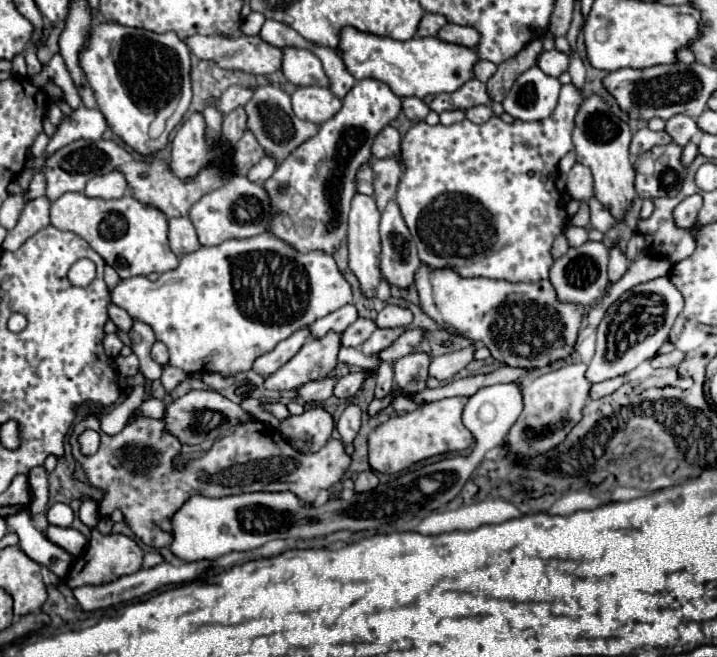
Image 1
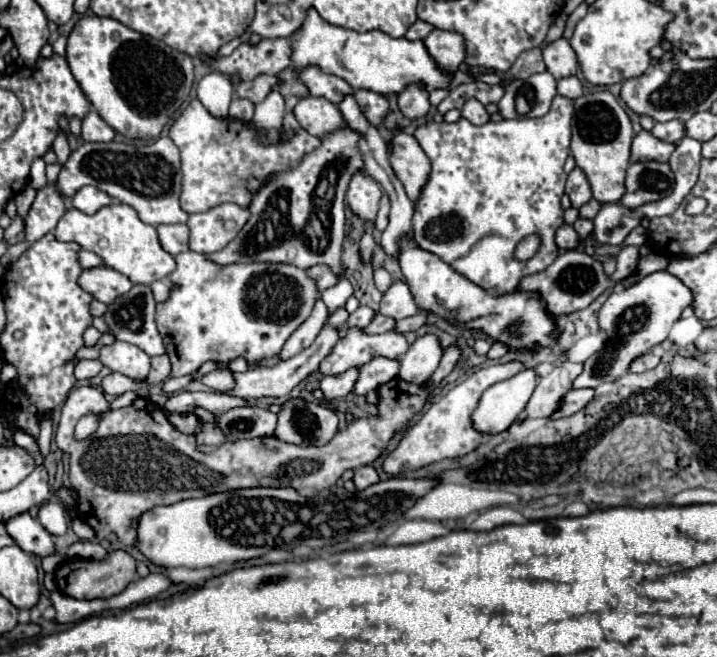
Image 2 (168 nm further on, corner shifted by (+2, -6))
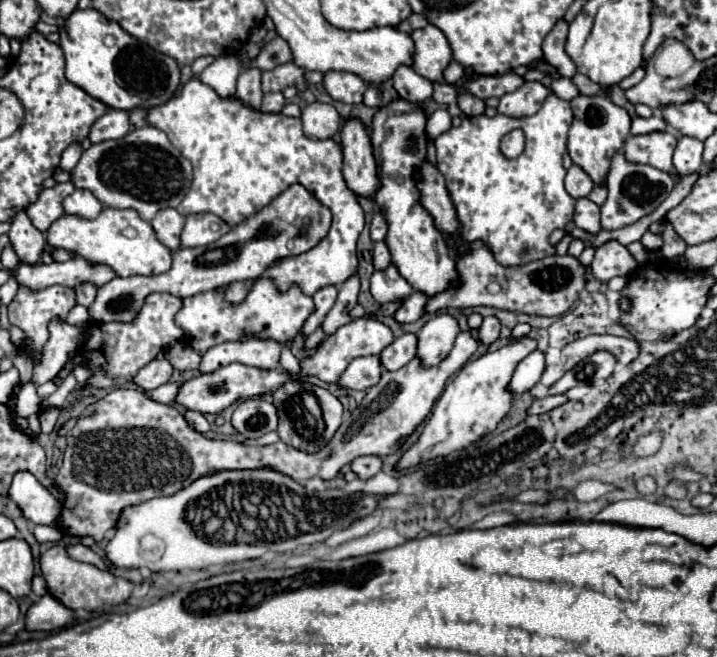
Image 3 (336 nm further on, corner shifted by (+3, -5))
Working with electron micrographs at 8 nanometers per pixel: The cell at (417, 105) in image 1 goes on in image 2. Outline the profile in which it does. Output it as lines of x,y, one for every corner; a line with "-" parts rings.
409,83
399,93
399,109
405,117
417,119
427,115
431,103
429,103
429,91
421,83

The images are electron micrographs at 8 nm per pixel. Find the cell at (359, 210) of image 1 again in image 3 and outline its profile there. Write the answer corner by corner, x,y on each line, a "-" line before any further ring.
358,120
346,122
342,128
344,150
344,180
348,188
364,198
372,198
380,190
378,164
372,154
370,138

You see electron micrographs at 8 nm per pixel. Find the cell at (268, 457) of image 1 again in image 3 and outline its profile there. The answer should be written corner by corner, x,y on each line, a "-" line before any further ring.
460,332
452,352
432,368
422,368
418,358
408,362
404,368
396,372
384,372
380,382
372,388
368,388
362,404
344,418
342,426
334,434
334,438
316,454
300,452
292,446
286,446
284,442
276,442
270,446
242,446
238,442
226,442
226,440
208,440
200,432
192,430
182,410
176,410
172,406
164,406
148,398
138,388
118,388
110,392
106,398
96,400
94,404
94,416
82,414
80,422
66,434
66,452
62,468
56,476
56,486
66,494
66,500
62,502
62,514
60,514
60,528
62,532
68,532
70,536
92,536
96,542
100,542
108,530
116,528
116,522
120,520
120,514
128,506
136,506
140,502
146,502
156,496
172,496
180,492
184,486
190,486
202,476
218,474
220,470
258,470
258,468
272,468
284,476
290,476
296,482
306,482
310,478
322,478
332,480
340,472
342,466
350,464
358,456
388,456
394,454
396,448
414,432
418,424
430,414
434,402
442,394
446,380
458,372
470,356
476,352
478,342
470,332

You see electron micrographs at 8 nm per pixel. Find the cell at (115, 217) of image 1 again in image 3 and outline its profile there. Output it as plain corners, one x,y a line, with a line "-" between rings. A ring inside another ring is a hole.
104,208
98,218
86,220
80,216
62,216
58,218
48,234
46,242
54,248
66,248
76,252
78,256
96,262
96,264
106,264
110,266
118,276
128,278
128,276
156,276
164,274
172,268
172,252
158,242
150,222
142,220
136,210
118,210
118,208
-
126,230
134,230
128,234

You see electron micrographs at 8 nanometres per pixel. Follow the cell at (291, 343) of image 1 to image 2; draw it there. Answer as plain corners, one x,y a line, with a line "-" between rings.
317,299
315,307
313,307
313,313
307,317
307,321
303,325
297,327
297,331
285,343
285,347
281,351
281,359
289,359
289,357
297,355
299,351
307,349
315,341
315,337
319,335
319,331
321,331
327,317
329,317
327,305
321,299

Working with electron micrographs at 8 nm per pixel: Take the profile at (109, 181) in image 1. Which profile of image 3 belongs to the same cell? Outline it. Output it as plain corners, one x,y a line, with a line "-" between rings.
74,190
66,200
64,200
64,210
66,214
76,214
82,218
96,218
104,204
90,192
90,190

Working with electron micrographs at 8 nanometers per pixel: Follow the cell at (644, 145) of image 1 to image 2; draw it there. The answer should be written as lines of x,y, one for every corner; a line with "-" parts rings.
649,131
635,135
631,145
631,161
659,161
665,163
673,153
673,143
653,137

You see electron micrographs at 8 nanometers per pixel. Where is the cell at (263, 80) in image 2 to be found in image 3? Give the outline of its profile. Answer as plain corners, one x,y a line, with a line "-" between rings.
292,62
284,66
276,66
270,72
262,72
262,92
282,92
286,86
296,86
298,90
306,90
304,70
294,66

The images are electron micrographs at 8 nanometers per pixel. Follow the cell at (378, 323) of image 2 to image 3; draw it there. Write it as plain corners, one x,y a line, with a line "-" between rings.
414,292
408,300
402,302
400,310
396,310
396,314
392,316
396,322
406,324
406,322
416,322
422,314
424,314
424,304
428,302
428,296
422,292

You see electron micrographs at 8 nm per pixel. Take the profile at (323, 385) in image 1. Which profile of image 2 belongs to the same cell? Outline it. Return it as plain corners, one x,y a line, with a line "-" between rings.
351,367
341,375
333,375
333,377
323,377
321,379
321,391
327,399
341,399
345,395
349,395
357,383
359,377
359,367

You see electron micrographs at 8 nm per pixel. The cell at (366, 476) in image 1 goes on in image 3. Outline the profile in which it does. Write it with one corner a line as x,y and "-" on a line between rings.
360,456
350,466
352,466
352,472
360,480
368,480
368,478
372,478
372,476
376,476
380,472
382,460
378,456

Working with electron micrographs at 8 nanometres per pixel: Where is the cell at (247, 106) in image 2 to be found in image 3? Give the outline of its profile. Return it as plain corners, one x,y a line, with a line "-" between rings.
246,68
244,72
240,72
238,76
238,86
236,86
236,94
234,98
244,102
246,106
260,110
262,104
262,90
260,90
260,70
256,68

